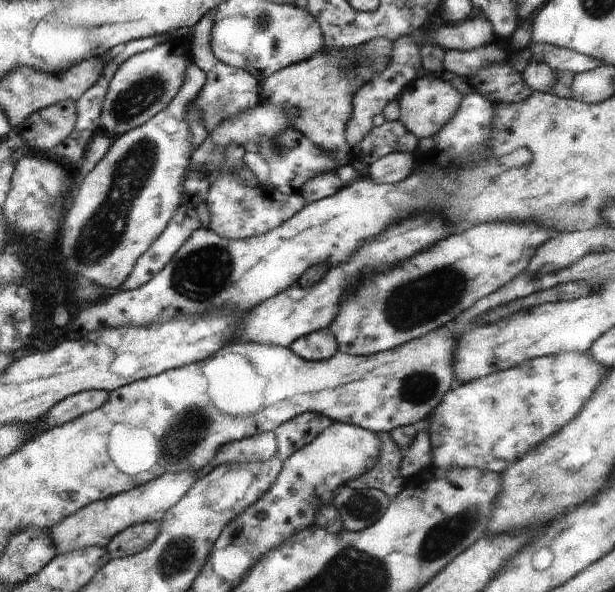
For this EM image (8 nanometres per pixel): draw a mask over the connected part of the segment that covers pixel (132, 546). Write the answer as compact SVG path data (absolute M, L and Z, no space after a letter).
M161 521L143 522L115 534L106 547L110 557L119 558L146 550L158 536L160 523Z

